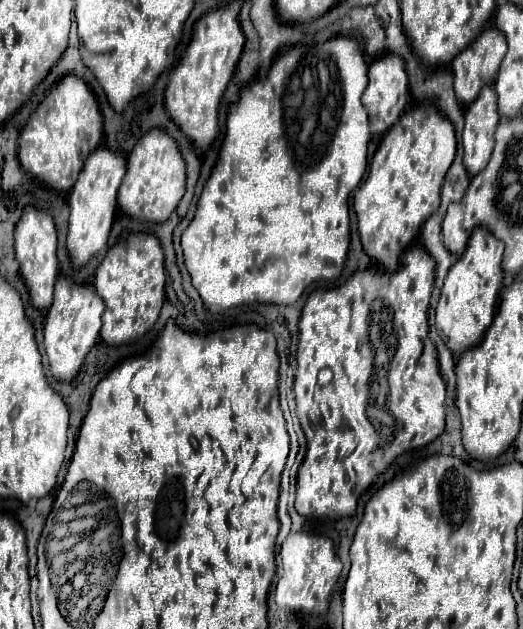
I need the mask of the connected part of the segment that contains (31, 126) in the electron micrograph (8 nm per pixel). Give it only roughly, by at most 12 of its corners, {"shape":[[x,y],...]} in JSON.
{"shape":[[61,78],[19,134],[19,162],[71,190],[101,144],[87,84]]}

